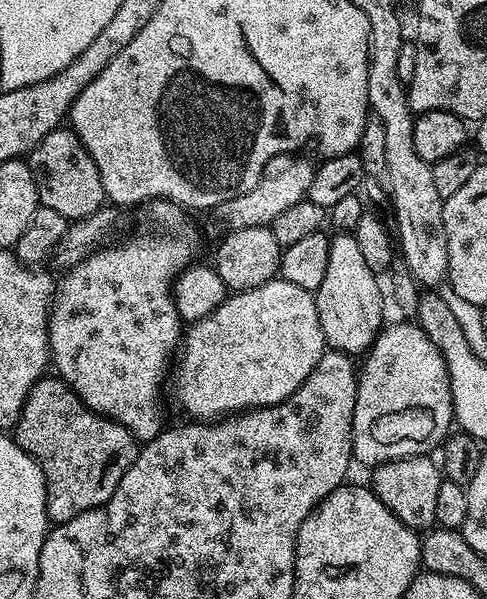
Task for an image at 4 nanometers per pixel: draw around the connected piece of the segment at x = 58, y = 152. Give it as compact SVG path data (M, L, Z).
M59 129L48 132L34 146L33 151L28 156L28 162L32 177L36 181L38 201L41 206L48 209L56 209L56 213L60 213L60 217L64 217L68 221L83 219L92 213L103 210L104 204L107 202L107 197L104 193L104 185L100 181L100 169L96 169L96 161L92 161L88 149L84 149L80 137L74 131Z

